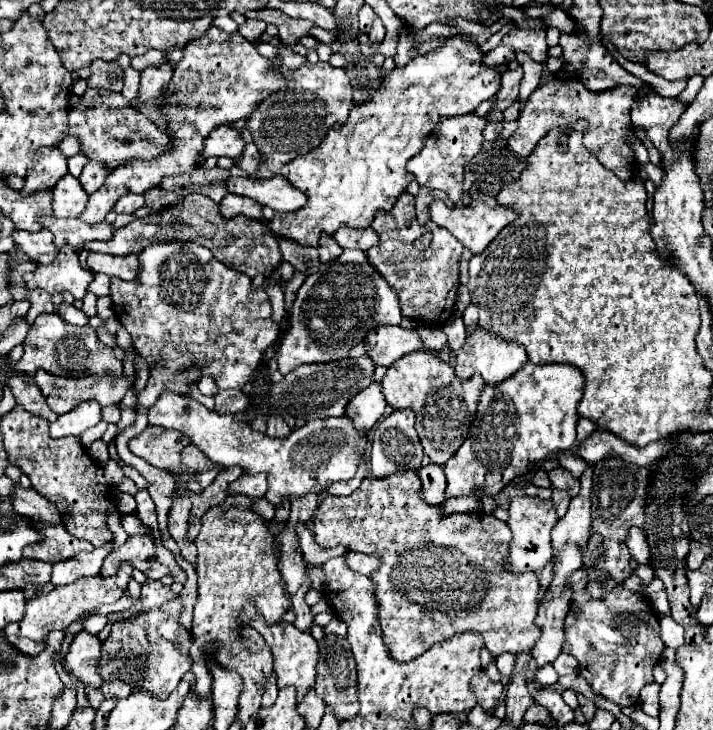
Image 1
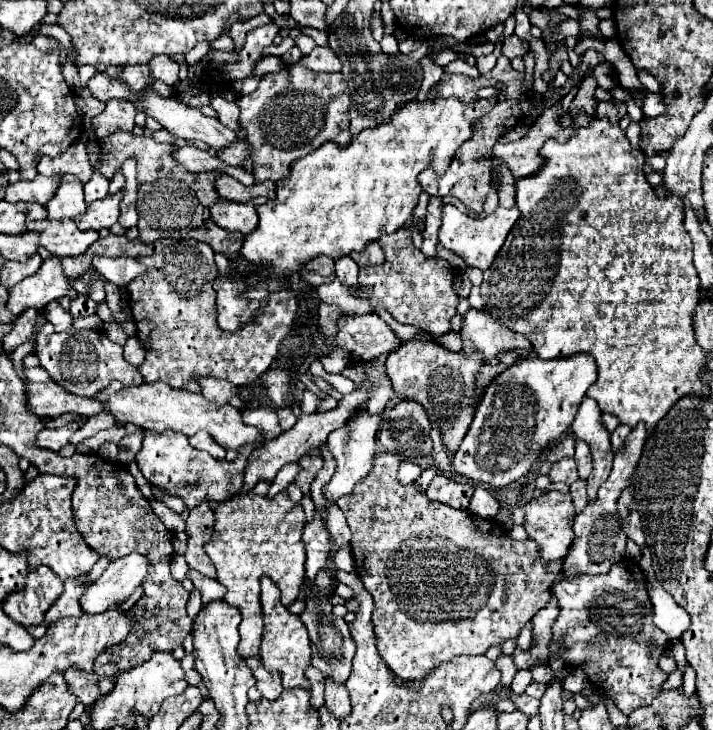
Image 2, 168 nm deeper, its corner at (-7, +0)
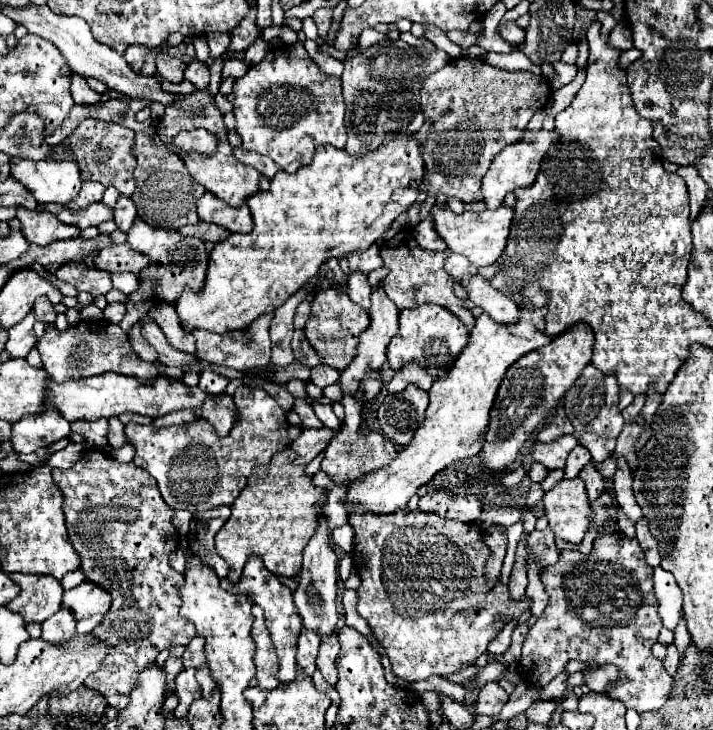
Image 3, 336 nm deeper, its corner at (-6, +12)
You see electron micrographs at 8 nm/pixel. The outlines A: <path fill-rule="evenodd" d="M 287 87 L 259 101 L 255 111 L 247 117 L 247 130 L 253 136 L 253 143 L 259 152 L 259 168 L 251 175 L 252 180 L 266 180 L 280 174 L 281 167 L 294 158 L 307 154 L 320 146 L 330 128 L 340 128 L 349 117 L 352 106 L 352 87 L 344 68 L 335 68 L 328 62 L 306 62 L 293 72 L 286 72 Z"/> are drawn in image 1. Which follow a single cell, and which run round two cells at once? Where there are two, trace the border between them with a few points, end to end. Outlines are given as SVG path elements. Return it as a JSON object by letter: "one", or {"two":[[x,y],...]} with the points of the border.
{"A":"one"}

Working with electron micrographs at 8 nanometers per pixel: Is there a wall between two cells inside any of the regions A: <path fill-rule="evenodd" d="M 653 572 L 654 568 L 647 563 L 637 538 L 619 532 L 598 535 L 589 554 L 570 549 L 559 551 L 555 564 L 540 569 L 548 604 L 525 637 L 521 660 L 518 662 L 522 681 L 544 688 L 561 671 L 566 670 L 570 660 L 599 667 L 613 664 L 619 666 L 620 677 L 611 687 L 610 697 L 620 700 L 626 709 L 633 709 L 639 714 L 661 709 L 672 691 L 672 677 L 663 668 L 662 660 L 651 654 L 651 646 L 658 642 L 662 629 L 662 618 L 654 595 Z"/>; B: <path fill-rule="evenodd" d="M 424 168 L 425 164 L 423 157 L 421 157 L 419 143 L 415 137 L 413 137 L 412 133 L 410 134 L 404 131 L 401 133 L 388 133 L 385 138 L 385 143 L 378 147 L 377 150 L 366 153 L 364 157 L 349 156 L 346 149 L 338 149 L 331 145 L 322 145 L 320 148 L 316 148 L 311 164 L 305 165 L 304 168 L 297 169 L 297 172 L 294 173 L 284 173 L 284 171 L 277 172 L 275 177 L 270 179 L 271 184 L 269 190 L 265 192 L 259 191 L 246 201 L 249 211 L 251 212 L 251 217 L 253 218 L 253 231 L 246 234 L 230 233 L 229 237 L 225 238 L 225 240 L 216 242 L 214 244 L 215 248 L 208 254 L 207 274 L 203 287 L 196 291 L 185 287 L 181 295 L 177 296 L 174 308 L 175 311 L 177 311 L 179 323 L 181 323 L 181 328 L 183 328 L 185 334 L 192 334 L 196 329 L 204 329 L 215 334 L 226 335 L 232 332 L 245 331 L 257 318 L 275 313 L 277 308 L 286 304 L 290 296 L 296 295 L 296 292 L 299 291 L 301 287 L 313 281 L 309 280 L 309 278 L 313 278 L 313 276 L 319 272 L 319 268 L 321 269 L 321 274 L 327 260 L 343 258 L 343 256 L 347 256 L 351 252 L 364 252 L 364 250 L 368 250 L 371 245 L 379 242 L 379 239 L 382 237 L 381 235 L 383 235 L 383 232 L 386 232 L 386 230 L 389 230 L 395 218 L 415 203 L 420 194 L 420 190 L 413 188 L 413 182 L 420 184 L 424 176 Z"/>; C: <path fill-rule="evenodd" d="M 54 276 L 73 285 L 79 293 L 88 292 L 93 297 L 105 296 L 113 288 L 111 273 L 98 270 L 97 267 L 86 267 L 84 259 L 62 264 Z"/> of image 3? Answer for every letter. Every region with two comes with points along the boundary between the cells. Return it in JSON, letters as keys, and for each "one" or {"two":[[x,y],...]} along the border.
{"A":"one","B":"one","C":"one"}

